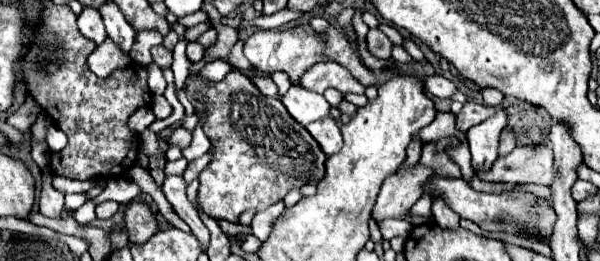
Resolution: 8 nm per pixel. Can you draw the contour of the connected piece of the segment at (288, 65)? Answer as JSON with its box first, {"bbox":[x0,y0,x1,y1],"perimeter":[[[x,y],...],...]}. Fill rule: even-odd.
{"bbox":[244,25,376,87],"perimeter":[[[296,25],[296,27],[284,29],[284,31],[264,31],[264,29],[260,29],[260,31],[252,33],[246,39],[246,43],[244,43],[244,55],[264,75],[272,75],[276,71],[286,73],[292,85],[300,85],[300,77],[312,65],[322,63],[322,61],[336,61],[336,63],[340,63],[364,87],[376,85],[376,75],[370,69],[364,67],[364,63],[360,61],[358,53],[354,51],[354,47],[346,39],[346,35],[342,31],[338,31],[336,27],[332,27],[332,25],[324,33],[314,31],[310,25]]]}

